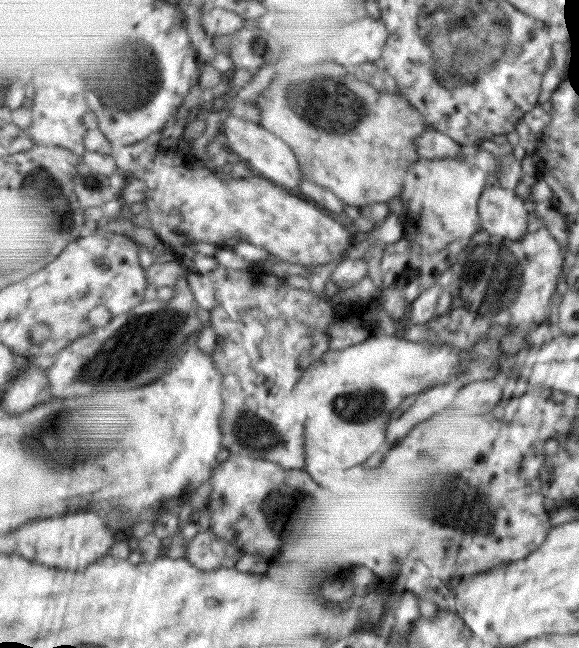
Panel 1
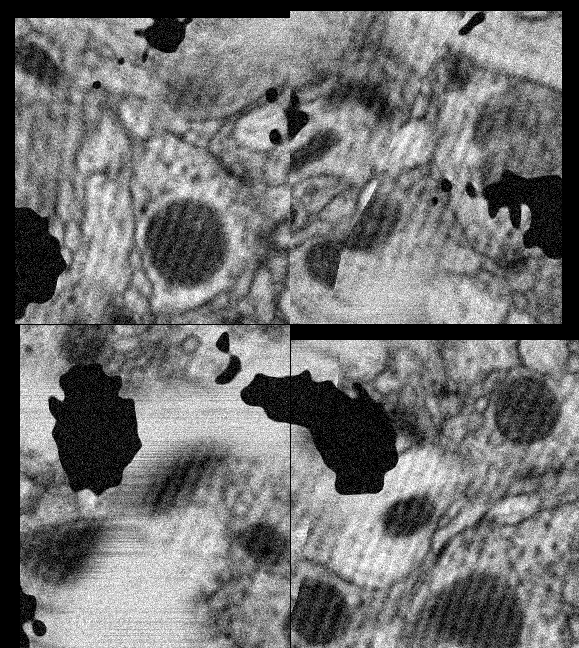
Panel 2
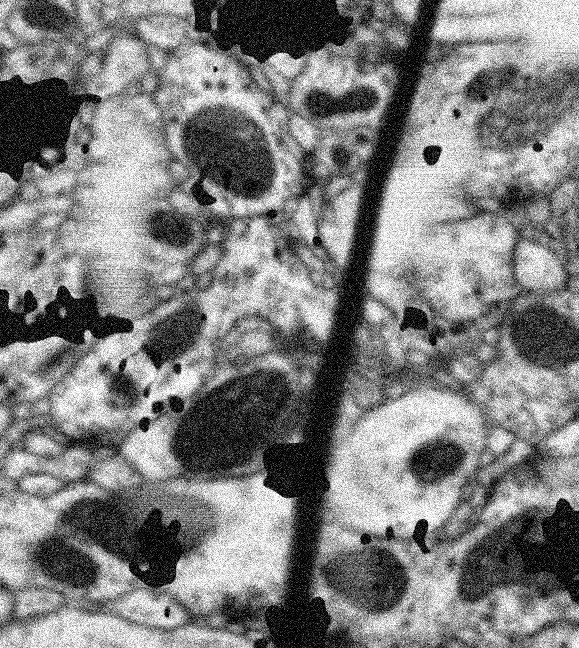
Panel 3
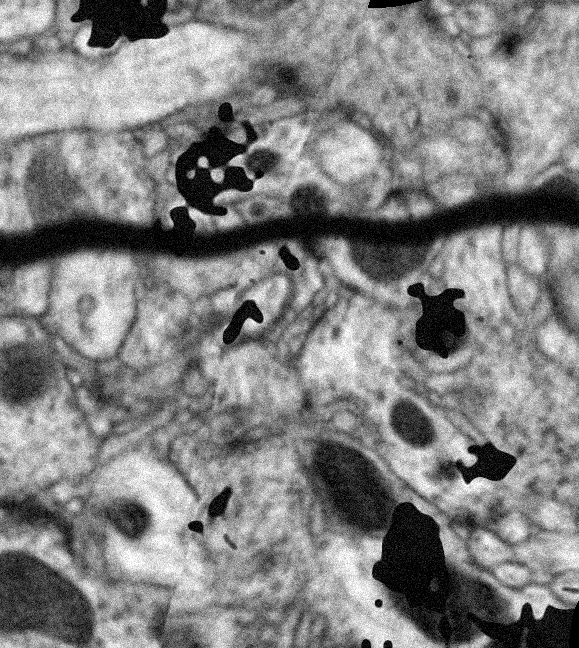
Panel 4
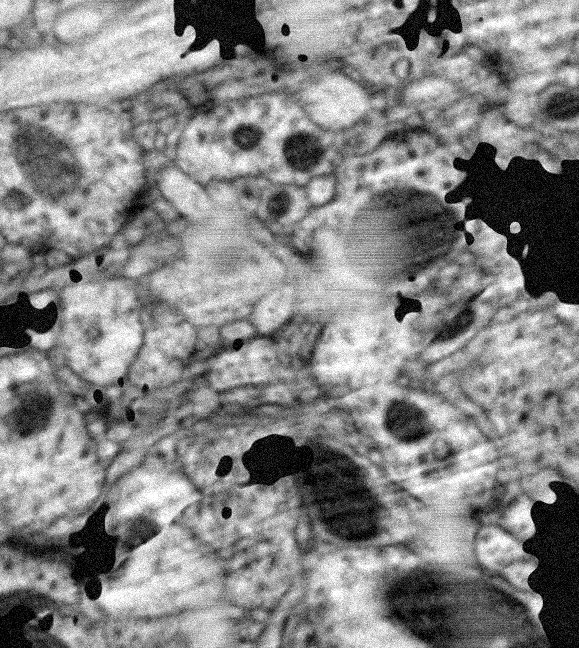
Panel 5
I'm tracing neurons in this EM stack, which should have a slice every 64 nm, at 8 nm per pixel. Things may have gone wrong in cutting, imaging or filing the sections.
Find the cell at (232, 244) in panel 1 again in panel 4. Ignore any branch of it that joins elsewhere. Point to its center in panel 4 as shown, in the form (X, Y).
(440, 465)

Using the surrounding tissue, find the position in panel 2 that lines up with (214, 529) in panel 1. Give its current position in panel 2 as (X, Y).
(232, 636)

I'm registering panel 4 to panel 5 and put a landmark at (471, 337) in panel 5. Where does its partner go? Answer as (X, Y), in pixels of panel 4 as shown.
(469, 359)

